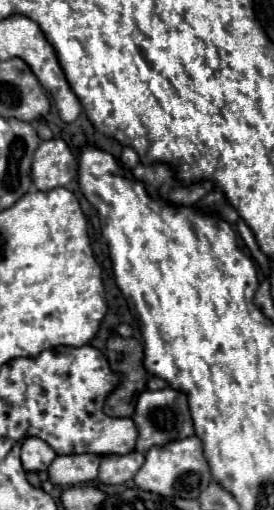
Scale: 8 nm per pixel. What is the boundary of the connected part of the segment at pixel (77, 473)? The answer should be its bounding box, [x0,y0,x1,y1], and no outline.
[49,454,101,486]

